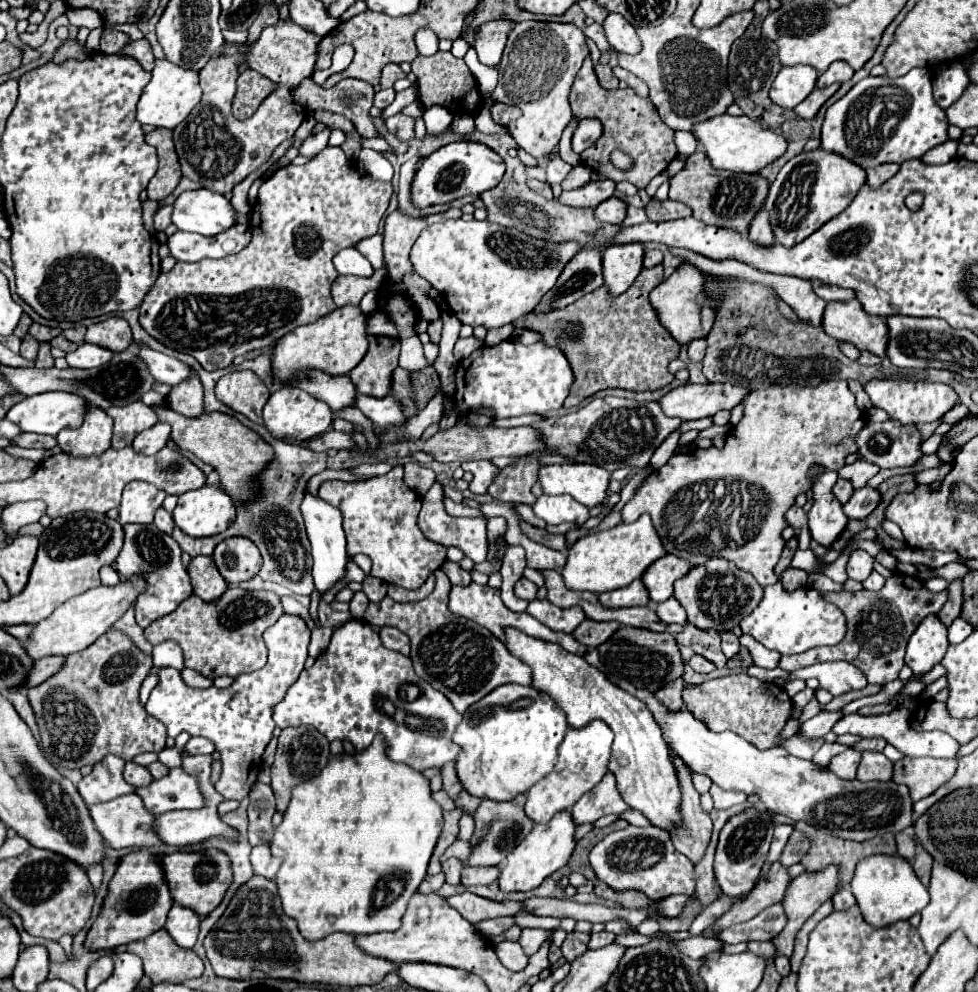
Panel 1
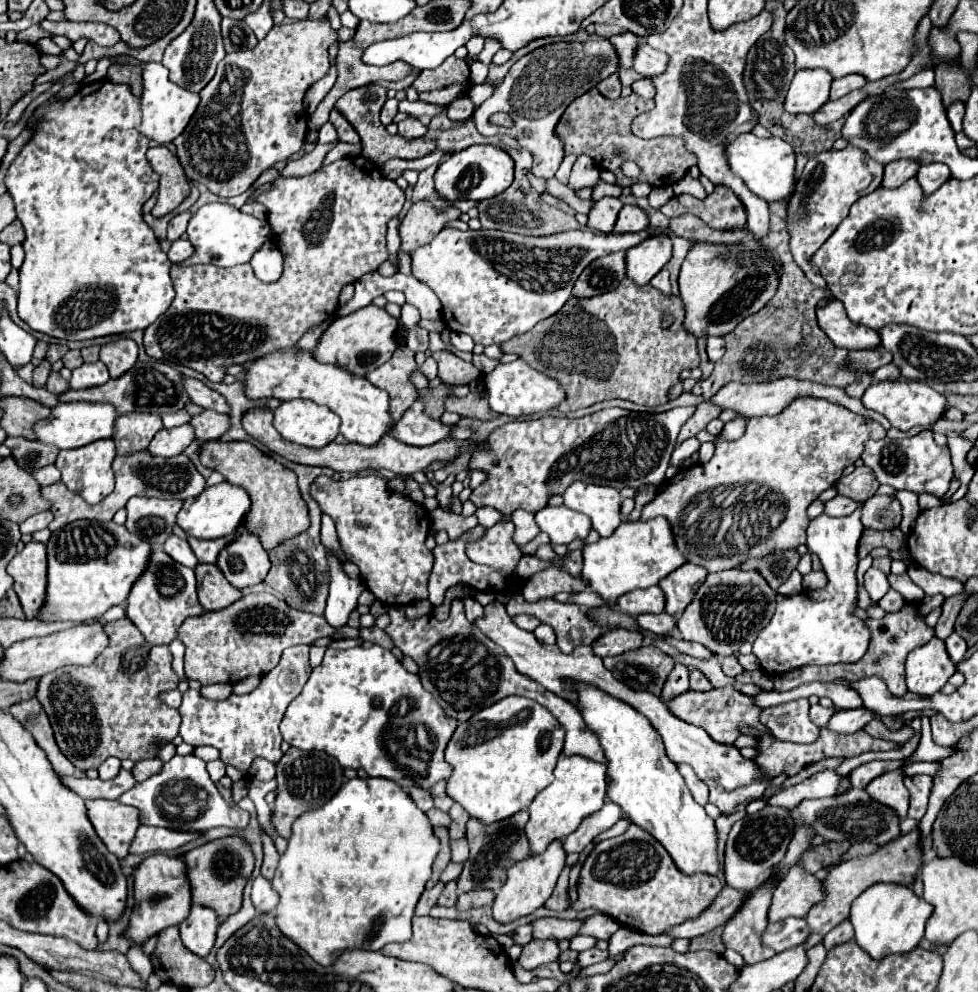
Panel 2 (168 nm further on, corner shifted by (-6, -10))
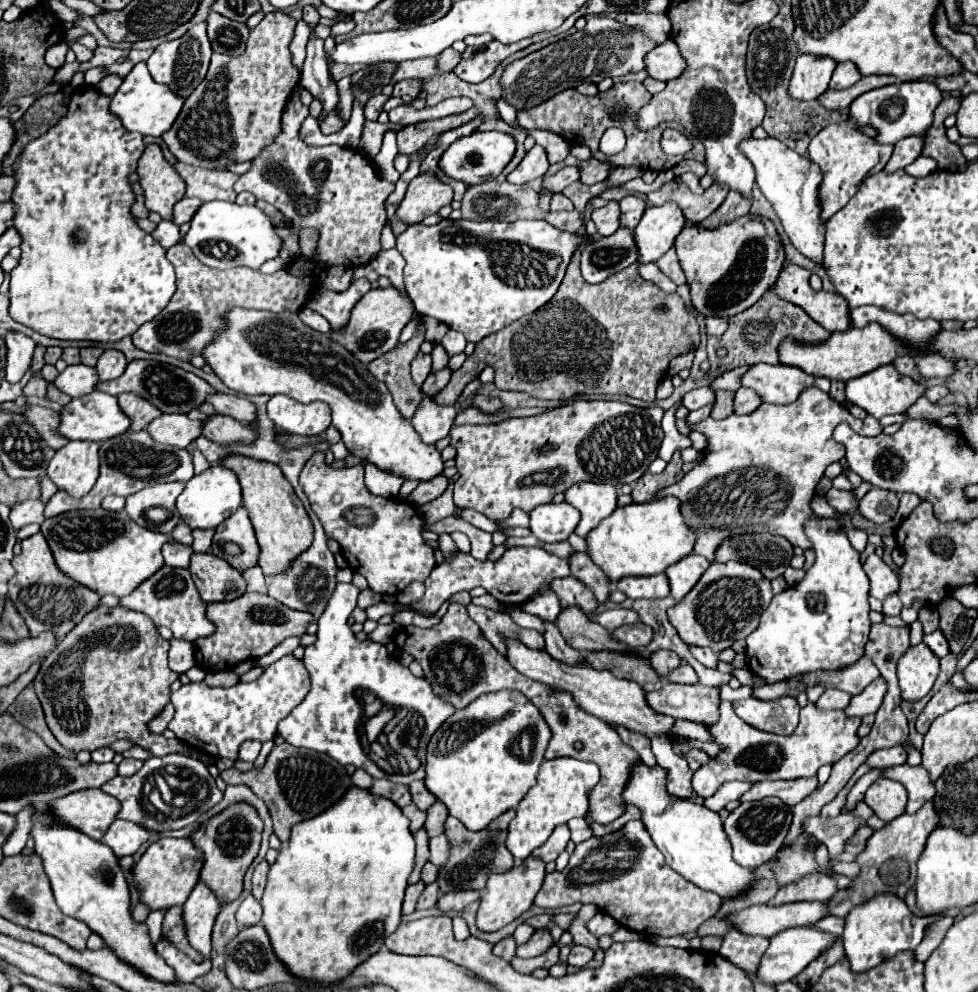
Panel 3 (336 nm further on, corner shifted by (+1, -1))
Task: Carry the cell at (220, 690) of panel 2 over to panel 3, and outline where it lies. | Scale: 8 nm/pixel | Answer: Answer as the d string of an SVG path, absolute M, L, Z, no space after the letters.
M224 670L224 672L210 672L206 674L204 682L208 686L232 686L232 684L238 684L238 674L234 674L232 670Z

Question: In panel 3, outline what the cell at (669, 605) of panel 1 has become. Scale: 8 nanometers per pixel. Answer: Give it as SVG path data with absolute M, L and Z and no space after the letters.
M612 608L612 610L606 610L602 614L594 614L596 622L600 622L608 632L620 628L620 626L626 626L626 624L634 624L634 622L640 622L640 616L634 612L634 610L628 610L628 608Z

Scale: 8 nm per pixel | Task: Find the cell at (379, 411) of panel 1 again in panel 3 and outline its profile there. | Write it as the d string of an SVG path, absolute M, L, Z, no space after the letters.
M422 392L420 406L416 408L410 422L424 444L436 444L440 438L448 436L454 424L456 412L458 410L454 406L440 406Z

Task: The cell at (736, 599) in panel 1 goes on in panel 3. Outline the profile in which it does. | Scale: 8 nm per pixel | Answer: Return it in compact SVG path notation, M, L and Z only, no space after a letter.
M714 562L700 576L698 584L668 610L668 620L686 644L706 646L714 652L722 652L730 648L734 640L746 638L758 626L770 600L770 582L756 568L742 562Z

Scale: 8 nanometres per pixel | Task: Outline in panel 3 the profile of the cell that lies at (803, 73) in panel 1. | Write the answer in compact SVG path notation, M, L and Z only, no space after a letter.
M810 54L798 56L788 96L796 100L816 100L822 92L826 92L834 68L836 62L832 58L818 58Z

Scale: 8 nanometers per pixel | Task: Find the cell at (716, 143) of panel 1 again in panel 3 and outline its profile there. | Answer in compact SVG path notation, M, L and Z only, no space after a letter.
M744 138L740 142L740 152L752 162L756 170L756 184L768 202L774 206L790 242L810 260L822 262L822 246L824 246L824 224L820 222L820 206L818 206L818 186L822 180L820 168L810 162L806 156L796 154L778 138Z

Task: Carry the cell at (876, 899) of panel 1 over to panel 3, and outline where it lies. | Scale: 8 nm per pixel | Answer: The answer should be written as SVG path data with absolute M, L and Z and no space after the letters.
M880 892L872 900L854 906L846 916L844 934L842 934L846 958L850 960L852 970L864 972L892 958L896 952L914 950L922 942L924 928L928 926L928 922L930 922L928 918L914 916L906 906L906 902L892 892Z

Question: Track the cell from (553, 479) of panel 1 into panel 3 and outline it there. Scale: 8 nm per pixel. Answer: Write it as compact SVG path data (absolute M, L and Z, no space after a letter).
M580 482L570 486L564 492L568 504L580 510L582 520L576 526L578 536L586 536L592 528L596 528L606 516L610 516L616 508L616 488L612 484L596 484L596 482Z

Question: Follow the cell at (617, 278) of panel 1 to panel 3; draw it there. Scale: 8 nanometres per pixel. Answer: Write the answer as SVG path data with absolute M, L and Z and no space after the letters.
M676 204L646 208L640 224L634 228L638 262L646 264L662 258L684 228L684 220L686 218Z

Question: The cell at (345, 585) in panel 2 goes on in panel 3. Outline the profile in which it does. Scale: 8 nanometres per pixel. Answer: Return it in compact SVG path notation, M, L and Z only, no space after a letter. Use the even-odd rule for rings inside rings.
M336 584L334 594L330 596L324 614L318 618L318 640L306 648L304 666L310 672L310 692L304 702L300 702L280 724L278 734L292 746L310 748L324 752L342 766L354 764L356 768L366 770L374 780L388 778L398 784L410 784L426 776L426 748L430 736L438 726L454 714L454 708L440 700L432 686L424 678L416 678L404 664L400 664L392 654L388 654L384 644L360 642L354 638L354 632L348 626L348 619L357 606L360 590L354 584ZM362 694L374 694L382 704L392 708L408 708L416 714L412 720L412 736L404 736L404 752L376 752L372 756L362 746L362 724L364 702Z

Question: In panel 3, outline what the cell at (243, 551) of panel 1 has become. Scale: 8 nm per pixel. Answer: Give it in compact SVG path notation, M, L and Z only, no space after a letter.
M240 506L224 524L216 528L210 550L214 556L224 558L238 572L246 572L258 564L260 546L244 506Z

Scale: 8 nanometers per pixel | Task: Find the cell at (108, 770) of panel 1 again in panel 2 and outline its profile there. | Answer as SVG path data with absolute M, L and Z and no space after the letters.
M109 757L101 767L99 767L99 779L113 779L121 771L121 761L115 757Z

